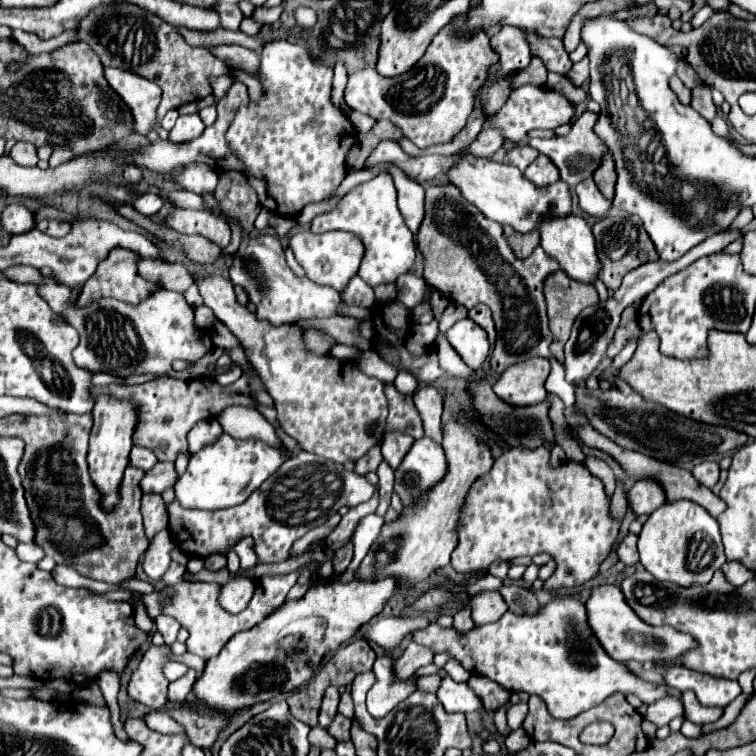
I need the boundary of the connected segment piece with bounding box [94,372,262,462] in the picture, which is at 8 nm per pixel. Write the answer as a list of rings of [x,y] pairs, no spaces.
[[[256,372],[244,374],[238,382],[230,386],[220,386],[210,378],[196,378],[196,380],[174,380],[174,378],[158,378],[140,386],[96,386],[96,396],[106,392],[116,398],[134,398],[140,408],[140,422],[134,432],[134,444],[150,448],[158,460],[174,462],[180,450],[188,448],[186,434],[190,428],[206,418],[216,418],[228,406],[254,406],[256,392],[262,390],[260,378]]]

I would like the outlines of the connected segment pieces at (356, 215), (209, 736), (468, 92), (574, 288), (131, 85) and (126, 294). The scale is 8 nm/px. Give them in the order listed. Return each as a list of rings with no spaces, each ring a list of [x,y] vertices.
[[[382,172],[374,180],[364,182],[360,186],[356,186],[354,190],[350,190],[340,200],[338,208],[334,208],[328,214],[316,216],[310,224],[310,230],[314,234],[332,232],[332,230],[356,234],[364,242],[364,248],[368,254],[368,258],[362,258],[358,276],[370,286],[396,282],[396,278],[400,274],[406,274],[410,270],[410,266],[414,264],[414,258],[416,258],[414,236],[408,230],[408,226],[404,224],[404,218],[396,206],[396,188],[394,188],[394,182],[388,172]]]
[[[184,706],[184,708],[166,710],[166,714],[170,718],[174,718],[178,724],[184,726],[190,744],[194,744],[198,748],[210,748],[216,742],[218,734],[226,728],[228,716],[243,714],[248,710],[249,708],[242,708],[234,712],[218,712],[218,710],[214,710],[214,714],[210,716],[210,714],[194,712],[194,710]]]
[[[444,26],[428,46],[426,54],[412,70],[400,76],[384,78],[374,68],[348,74],[344,100],[352,110],[368,114],[376,120],[390,120],[418,148],[450,142],[468,122],[476,92],[484,86],[488,70],[498,62],[498,56],[488,44],[484,30],[466,34]]]
[[[558,270],[556,274],[550,274],[544,282],[544,298],[550,320],[548,326],[554,336],[550,352],[558,358],[558,362],[562,362],[564,344],[570,336],[570,326],[574,318],[578,316],[578,312],[598,302],[598,292],[590,284],[572,282],[562,270]]]
[[[106,68],[104,72],[106,72],[108,84],[132,110],[134,132],[140,136],[146,136],[154,130],[158,138],[168,138],[169,132],[161,127],[156,118],[156,108],[160,104],[160,94],[162,94],[160,86],[130,70]]]
[[[114,248],[96,268],[96,272],[88,278],[88,282],[84,282],[82,286],[82,292],[78,296],[78,306],[88,306],[90,302],[98,300],[98,298],[116,298],[116,300],[124,300],[124,302],[130,302],[130,304],[140,304],[146,296],[154,294],[160,286],[144,280],[138,270],[136,270],[136,264],[138,264],[138,254],[136,252],[130,252],[130,250],[122,250],[122,248]]]

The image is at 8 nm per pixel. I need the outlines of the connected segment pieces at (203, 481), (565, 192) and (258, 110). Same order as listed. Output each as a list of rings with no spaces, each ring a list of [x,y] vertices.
[[[220,434],[216,442],[206,444],[200,452],[190,456],[186,472],[174,486],[176,498],[184,508],[200,510],[222,510],[244,502],[268,476],[272,476],[292,452],[286,448],[272,448],[260,440],[236,440],[228,434]]]
[[[464,156],[448,174],[450,182],[462,190],[462,196],[468,198],[478,210],[484,212],[486,218],[500,222],[502,226],[510,226],[520,234],[532,232],[540,218],[564,218],[572,214],[572,196],[570,188],[558,180],[550,186],[538,188],[516,166],[498,164],[494,160],[480,160],[474,156]]]
[[[272,40],[266,44],[260,52],[258,78],[264,86],[264,98],[236,110],[234,122],[226,132],[226,142],[242,162],[240,172],[248,186],[256,190],[260,206],[280,216],[300,214],[306,204],[322,202],[336,194],[336,188],[348,174],[346,154],[356,146],[358,132],[348,122],[348,116],[332,104],[332,68],[316,62],[302,44],[290,44],[288,40]]]

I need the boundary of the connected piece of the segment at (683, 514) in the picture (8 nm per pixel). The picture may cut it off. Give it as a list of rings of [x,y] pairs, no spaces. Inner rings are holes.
[[[688,500],[664,504],[650,514],[650,518],[644,522],[644,528],[640,532],[638,554],[642,566],[652,576],[664,582],[676,582],[678,586],[684,588],[692,584],[708,584],[712,580],[712,574],[720,570],[722,564],[726,562],[718,522],[702,506],[696,506],[694,502]],[[694,536],[702,536],[704,548],[700,548],[696,554],[690,554],[688,558],[690,542],[694,540]]]

